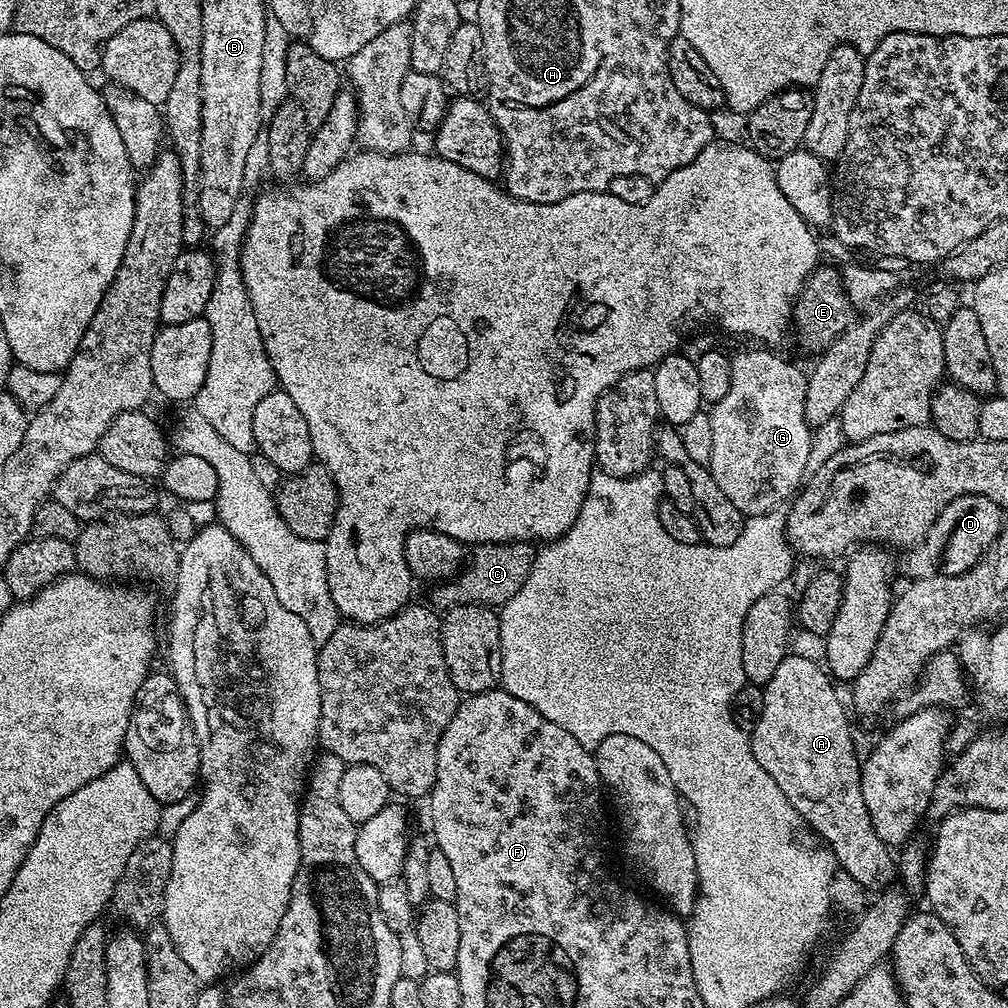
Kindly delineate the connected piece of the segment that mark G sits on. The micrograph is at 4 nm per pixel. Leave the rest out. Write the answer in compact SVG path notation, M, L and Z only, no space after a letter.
M754 347L756 348L744 348L741 352L731 353L730 390L726 390L726 398L722 398L722 402L711 405L710 408L714 426L714 450L706 465L714 482L718 482L718 490L722 490L722 494L726 494L726 498L730 498L734 506L738 506L741 516L745 518L777 511L799 493L810 468L808 458L813 433L806 422L804 403L808 377L805 369L775 356L772 353L775 351L767 347Z

